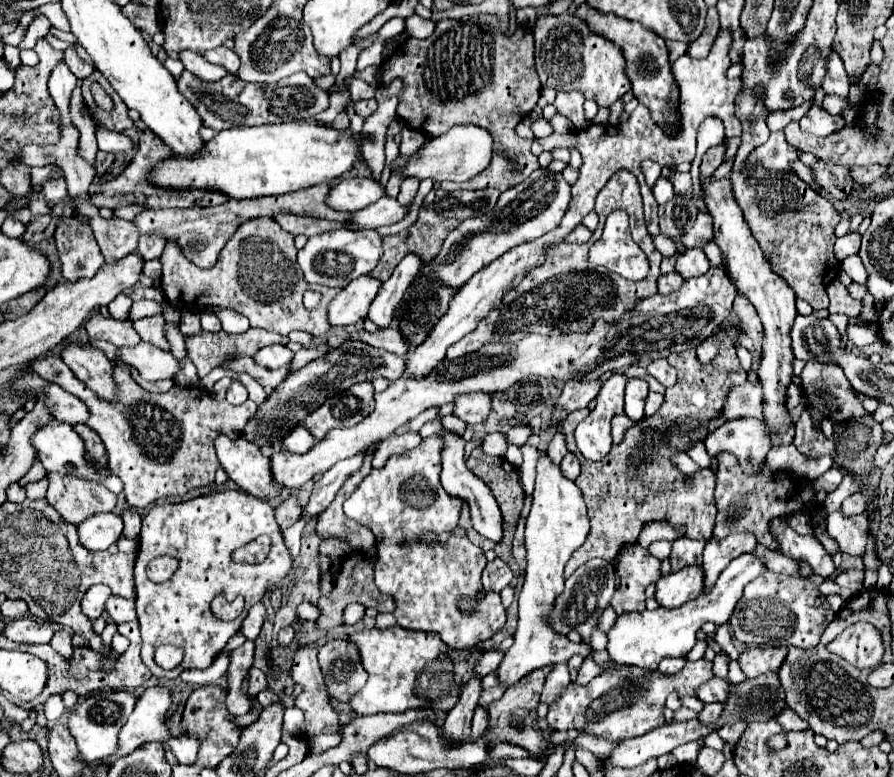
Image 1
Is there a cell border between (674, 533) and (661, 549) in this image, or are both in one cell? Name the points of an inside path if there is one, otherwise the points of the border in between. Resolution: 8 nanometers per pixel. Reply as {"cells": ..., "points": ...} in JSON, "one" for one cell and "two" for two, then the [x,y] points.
{"cells":"two","points":[[648,549],[650,547],[650,544],[652,544],[652,542],[655,542],[656,540],[668,540],[669,542],[672,542]]}

